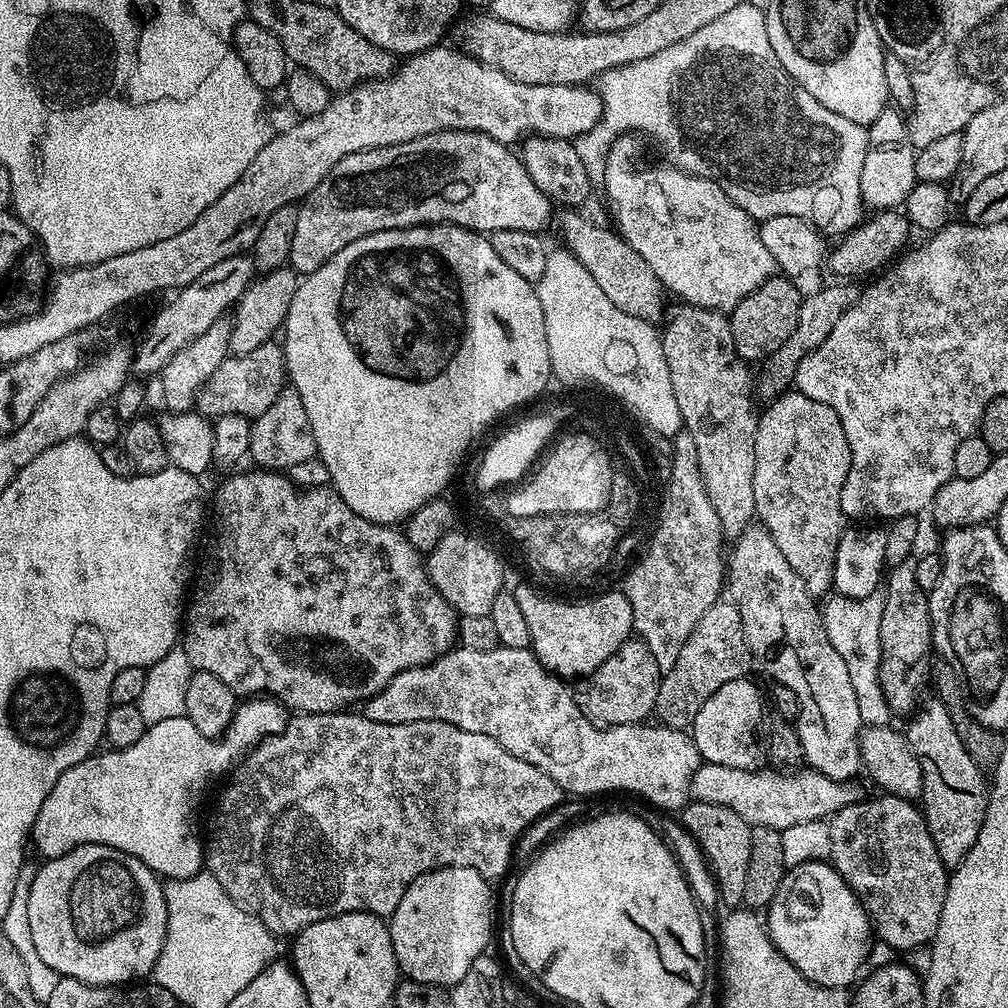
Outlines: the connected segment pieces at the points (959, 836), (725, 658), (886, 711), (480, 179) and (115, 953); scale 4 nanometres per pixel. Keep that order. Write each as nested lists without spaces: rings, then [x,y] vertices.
[[[932,698],[922,708],[911,717],[913,720],[908,724],[906,739],[922,766],[922,811],[934,838],[934,846],[946,866],[955,866],[964,861],[966,854],[970,854],[970,846],[974,846],[978,838],[988,805],[989,785],[985,773],[976,765],[974,758],[970,758],[966,746],[962,746],[962,738],[958,738],[958,730],[944,703],[939,698]]]
[[[718,602],[710,606],[710,610],[702,614],[690,638],[686,638],[686,646],[682,646],[678,662],[674,662],[670,671],[660,677],[654,716],[665,728],[691,729],[706,698],[710,698],[710,694],[714,694],[720,687],[726,686],[726,682],[745,679],[754,665],[752,651],[744,637],[740,612],[735,603],[724,603]]]
[[[839,594],[831,596],[833,597],[822,610],[823,624],[830,644],[841,654],[850,671],[861,723],[865,727],[885,727],[891,721],[889,718],[892,718],[892,711],[885,700],[880,682],[883,595],[867,596],[862,600],[852,600]]]
[[[446,130],[445,132],[426,134],[422,138],[414,138],[410,142],[402,142],[394,146],[382,146],[381,148],[367,148],[358,154],[350,154],[346,158],[342,158],[342,162],[338,162],[338,166],[334,166],[334,170],[330,170],[330,174],[326,174],[326,178],[322,178],[322,182],[318,182],[315,190],[309,196],[305,196],[299,205],[298,226],[294,226],[294,242],[290,246],[288,264],[292,271],[297,274],[313,272],[322,267],[327,260],[334,258],[334,254],[338,254],[338,250],[350,246],[350,242],[358,242],[358,238],[363,236],[369,236],[375,232],[394,230],[395,228],[419,228],[433,224],[454,224],[458,228],[469,228],[470,231],[481,234],[491,234],[500,230],[539,233],[541,231],[540,227],[551,218],[554,205],[546,194],[542,194],[542,190],[538,190],[538,186],[534,186],[523,159],[517,153],[515,156],[512,152],[515,151],[509,145],[498,142],[481,132]]]
[[[83,844],[61,856],[45,859],[39,865],[37,877],[34,878],[33,885],[30,887],[27,917],[30,918],[30,935],[34,938],[35,949],[38,950],[38,955],[42,958],[42,962],[46,962],[46,965],[52,967],[61,977],[69,976],[75,980],[82,981],[83,984],[128,986],[133,981],[140,982],[151,977],[155,973],[156,963],[168,933],[168,907],[166,906],[164,889],[156,873],[151,872],[138,858],[105,844]]]

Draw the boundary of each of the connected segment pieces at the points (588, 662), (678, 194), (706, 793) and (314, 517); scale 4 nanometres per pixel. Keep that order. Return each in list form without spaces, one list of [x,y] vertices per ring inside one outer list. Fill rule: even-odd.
[[[520,584],[514,588],[514,595],[518,602],[522,615],[526,618],[526,626],[530,630],[530,647],[540,665],[553,676],[569,678],[568,676],[580,676],[587,678],[618,646],[622,646],[633,635],[634,629],[628,622],[630,611],[628,604],[622,596],[606,596],[602,600],[596,600],[596,603],[580,605],[579,607],[565,607],[560,598],[547,600],[544,596],[539,596],[528,584]]]
[[[628,134],[617,136],[620,137],[613,142],[612,149],[609,150],[608,157],[604,160],[604,188],[608,191],[608,200],[612,203],[613,214],[616,215],[617,225],[615,224],[615,227],[620,235],[624,237],[625,242],[634,250],[638,250],[638,254],[646,262],[646,266],[650,266],[650,270],[654,270],[654,274],[671,295],[673,292],[674,295],[680,296],[676,298],[679,298],[683,303],[696,304],[700,308],[731,310],[735,308],[739,300],[746,298],[746,294],[758,290],[758,286],[762,286],[762,282],[772,279],[777,271],[777,266],[774,258],[770,258],[770,250],[766,250],[766,246],[762,246],[762,238],[760,237],[757,221],[753,220],[751,214],[746,210],[739,208],[715,180],[710,180],[707,176],[694,176],[691,171],[679,166],[671,166],[672,168],[632,168],[632,155],[636,152],[635,146],[632,145],[631,138],[633,139],[633,137]]]
[[[704,762],[692,775],[690,796],[695,802],[710,802],[734,810],[734,814],[741,816],[750,826],[770,826],[783,830],[798,822],[831,818],[838,810],[865,799],[863,786],[856,783],[860,782],[831,780],[826,778],[826,774],[815,770],[747,772],[734,766],[718,766]]]
[[[252,471],[256,472],[230,477],[216,492],[216,545],[204,560],[204,569],[196,580],[196,589],[193,592],[191,589],[186,623],[182,628],[182,647],[193,669],[222,678],[222,682],[226,682],[226,686],[230,686],[230,690],[240,698],[267,694],[296,714],[334,712],[369,700],[371,696],[380,693],[399,672],[437,660],[457,643],[458,613],[433,587],[421,553],[416,551],[403,531],[387,524],[375,524],[354,514],[354,510],[346,506],[344,499],[331,486],[312,486],[307,490],[299,490],[291,479],[286,480],[282,477],[285,475],[277,471]]]

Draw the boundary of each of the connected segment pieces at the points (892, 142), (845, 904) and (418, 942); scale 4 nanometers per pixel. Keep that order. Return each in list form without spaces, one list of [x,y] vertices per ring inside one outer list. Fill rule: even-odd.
[[[895,107],[885,108],[874,122],[867,125],[868,149],[866,162],[862,162],[860,179],[860,197],[872,210],[896,210],[903,205],[904,199],[914,190],[918,183],[914,162],[917,147],[912,142],[912,133],[905,117]]]
[[[811,860],[785,871],[778,894],[774,894],[772,903],[766,909],[766,923],[768,934],[780,955],[786,957],[806,979],[831,988],[848,988],[861,975],[860,967],[868,956],[868,939],[874,936],[873,925],[867,910],[860,903],[859,895],[852,891],[831,863],[823,860]]]
[[[436,868],[414,878],[387,921],[401,973],[407,979],[427,984],[451,986],[462,982],[466,970],[477,964],[492,940],[492,888],[489,880],[473,868]]]

